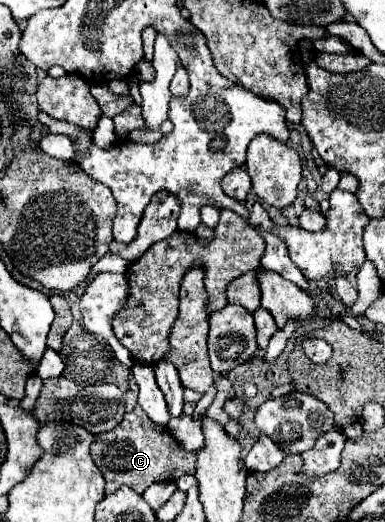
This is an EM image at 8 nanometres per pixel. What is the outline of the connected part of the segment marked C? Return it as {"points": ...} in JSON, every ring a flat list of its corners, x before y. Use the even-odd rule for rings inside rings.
{"points":[[135,406,133,412,127,412,121,424,111,432,95,436,91,456,107,480,105,494,113,494,121,486,131,486,135,492,143,494,153,482,167,482,177,480,183,474,195,474,197,462,193,452,185,452,171,432,165,426,153,424,139,406]]}

